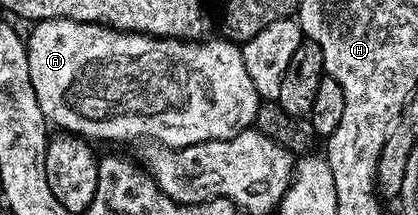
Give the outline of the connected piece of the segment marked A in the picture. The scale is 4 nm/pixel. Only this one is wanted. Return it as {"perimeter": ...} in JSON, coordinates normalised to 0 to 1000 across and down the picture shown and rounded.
{"perimeter":[[[96,93],[60,172],[67,242],[67,344],[77,344],[77,419],[86,419],[86,474],[96,474],[96,512],[112,563],[129,577],[132,600],[158,623],[175,623],[225,651],[371,651],[366,665],[400,688],[438,688],[476,670],[490,651],[553,651],[565,623],[591,609],[610,572],[622,451],[612,400],[603,391],[579,265],[577,219],[548,177],[531,186],[411,186],[385,167],[342,167],[337,149],[287,149],[278,130],[258,130],[251,112],[203,112],[179,93]]]}

